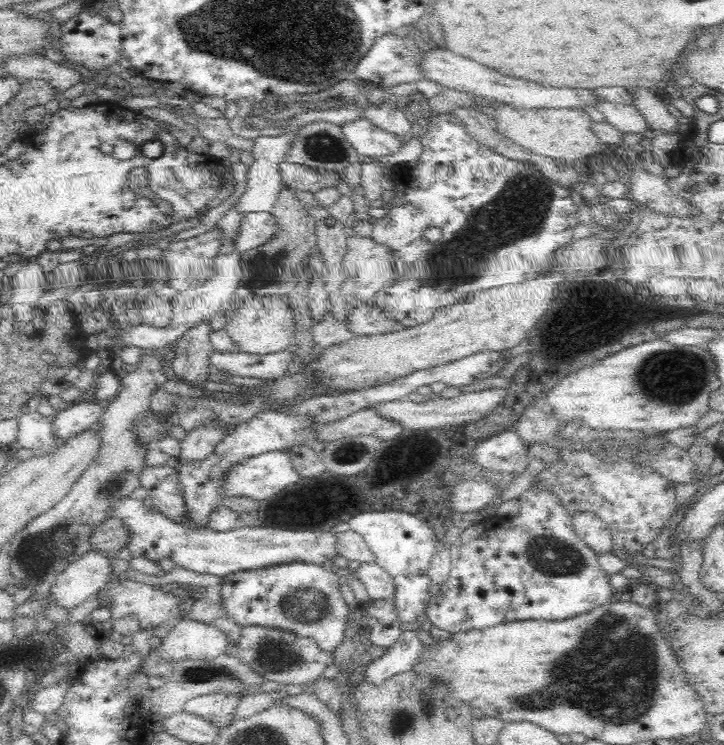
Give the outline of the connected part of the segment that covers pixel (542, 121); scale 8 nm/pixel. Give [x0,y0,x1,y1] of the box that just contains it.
[494,105,603,160]

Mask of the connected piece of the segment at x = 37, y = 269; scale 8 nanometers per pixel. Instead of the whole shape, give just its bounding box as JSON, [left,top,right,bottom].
[12,259,46,304]

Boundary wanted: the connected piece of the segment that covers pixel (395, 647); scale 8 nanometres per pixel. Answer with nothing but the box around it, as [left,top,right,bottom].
[364,631,426,685]

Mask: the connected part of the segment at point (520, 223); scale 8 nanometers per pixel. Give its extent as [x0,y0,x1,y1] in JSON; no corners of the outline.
[369,114,580,328]

